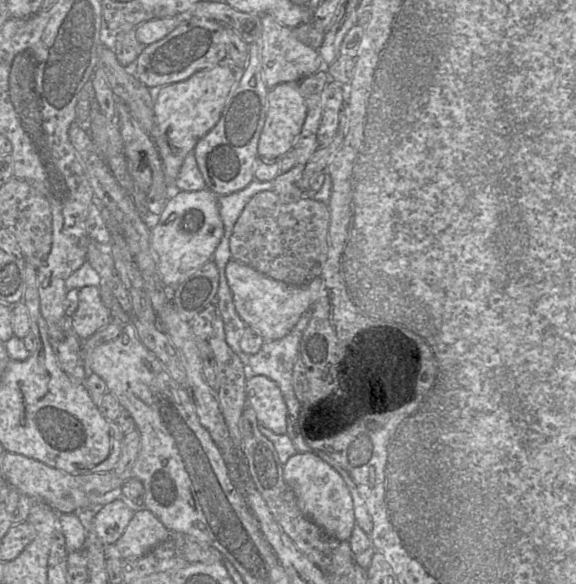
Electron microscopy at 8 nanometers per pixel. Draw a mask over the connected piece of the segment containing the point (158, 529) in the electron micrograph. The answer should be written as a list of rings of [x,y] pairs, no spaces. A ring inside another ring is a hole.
[[[147,508],[134,512],[122,536],[114,543],[122,559],[145,555],[163,541],[168,529]]]

